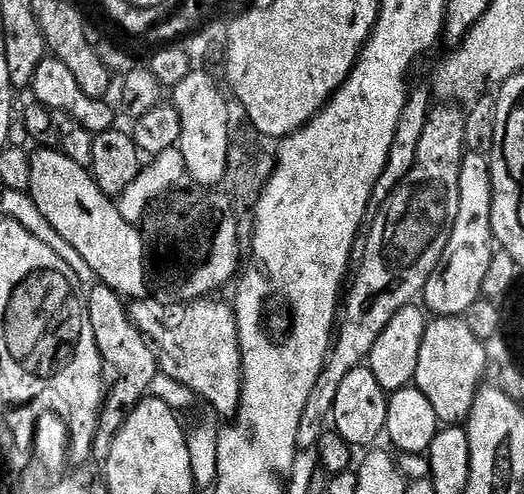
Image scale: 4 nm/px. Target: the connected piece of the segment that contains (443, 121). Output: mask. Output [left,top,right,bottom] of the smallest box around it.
[297,105,469,453]

